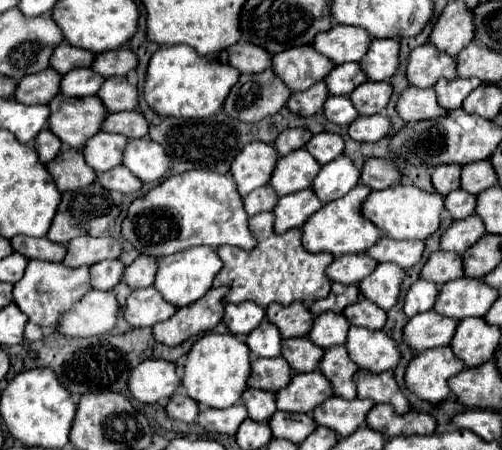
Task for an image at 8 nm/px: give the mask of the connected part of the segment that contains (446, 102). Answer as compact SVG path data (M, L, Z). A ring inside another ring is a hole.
M441 79L437 81L435 85L435 91L437 91L437 97L439 97L439 103L441 107L445 109L459 109L463 99L481 85L479 79Z

